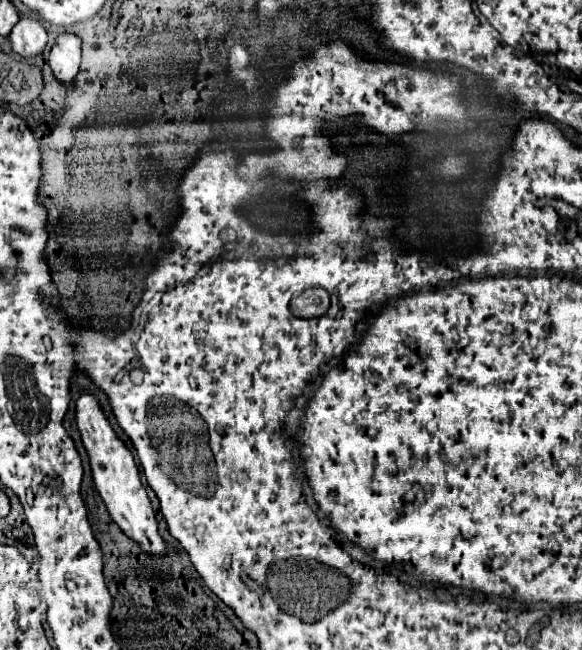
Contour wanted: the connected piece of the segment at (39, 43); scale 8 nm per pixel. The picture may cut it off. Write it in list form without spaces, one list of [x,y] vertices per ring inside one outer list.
[[[21,14],[17,26],[11,30],[11,48],[13,52],[23,58],[23,60],[31,60],[35,56],[41,56],[45,52],[47,46],[47,32],[43,28],[41,22],[27,18],[25,14]]]

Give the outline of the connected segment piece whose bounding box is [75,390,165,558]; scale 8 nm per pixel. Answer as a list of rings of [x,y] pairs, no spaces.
[[[87,390],[79,392],[79,400],[75,402],[75,418],[77,418],[83,446],[89,454],[95,486],[97,486],[97,490],[99,490],[99,494],[111,514],[111,518],[119,524],[119,528],[129,538],[133,538],[137,544],[141,544],[141,548],[147,554],[151,554],[155,558],[165,556],[165,544],[157,532],[157,520],[155,520],[151,502],[147,498],[145,486],[141,484],[139,468],[133,460],[133,454],[125,446],[125,442],[115,434],[115,430],[111,428],[111,422],[105,416],[103,406],[99,404],[99,400],[93,392],[87,392]]]

